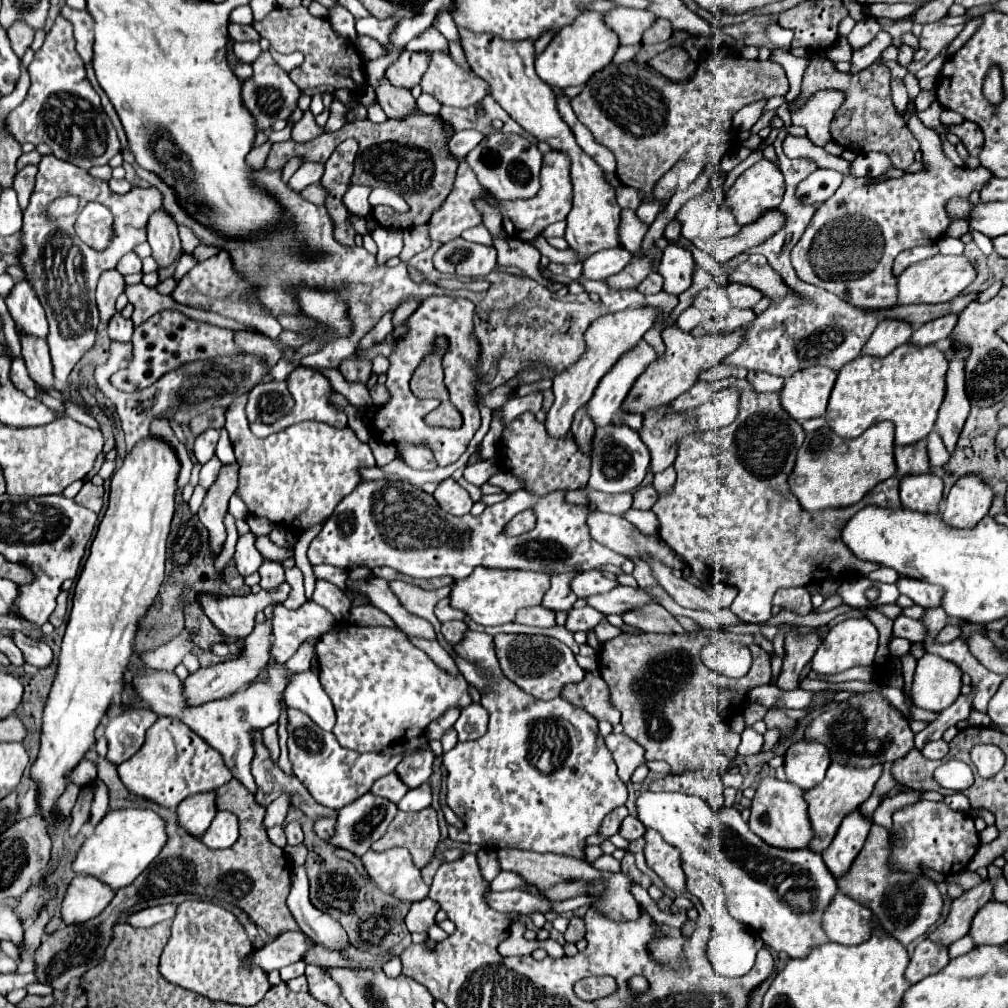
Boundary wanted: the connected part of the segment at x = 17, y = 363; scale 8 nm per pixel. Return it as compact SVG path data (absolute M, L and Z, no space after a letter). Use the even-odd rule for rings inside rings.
M16 357L16 359L12 361L10 377L12 377L14 385L16 385L20 391L24 391L30 399L36 399L38 391L36 391L34 381L30 381L30 375L28 375L28 371L26 371L26 365L24 365L24 359L22 359L22 357Z

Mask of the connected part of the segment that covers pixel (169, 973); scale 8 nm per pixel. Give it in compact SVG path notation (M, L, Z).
M184 901L176 907L172 935L160 957L160 973L166 981L178 983L210 1001L224 1001L252 1007L271 988L268 973L258 967L246 967L244 959L254 951L240 921L224 907L210 901Z

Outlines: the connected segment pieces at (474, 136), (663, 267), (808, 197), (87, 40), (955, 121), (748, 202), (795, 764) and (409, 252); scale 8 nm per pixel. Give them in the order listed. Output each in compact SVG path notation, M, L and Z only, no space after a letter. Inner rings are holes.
M458 131L458 133L454 133L454 137L450 139L450 153L454 155L454 157L458 157L458 159L462 159L462 157L466 157L480 141L482 141L482 133L478 133L478 131Z
M680 239L680 245L670 245L664 249L662 263L660 263L660 275L664 277L664 291L672 295L684 293L692 285L692 275L696 269L696 263L692 259L692 253L686 249L690 241Z
M816 169L808 179L798 185L796 197L804 203L824 203L844 181L846 173L830 171L830 169Z
M64 7L60 11L66 19L74 25L74 37L76 37L76 51L84 59L84 63L92 61L92 43L94 43L94 19L88 15L88 11L76 11L72 7Z
M944 109L942 115L940 115L940 123L946 125L946 127L950 127L950 125L960 125L960 123L964 123L964 117L962 117L960 113L956 113L956 111Z
M760 159L746 169L732 189L724 195L722 203L730 205L738 225L750 225L766 211L778 209L784 195L784 177L776 163Z
M794 741L784 755L784 769L788 781L804 791L822 783L828 765L830 753L826 745L818 741Z
M428 225L414 227L414 229L406 229L404 231L404 249L400 253L400 261L408 261L410 257L414 257L416 253L420 253L428 245L430 245Z

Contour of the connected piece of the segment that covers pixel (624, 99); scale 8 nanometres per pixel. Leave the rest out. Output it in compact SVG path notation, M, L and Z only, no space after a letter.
M720 47L720 49L710 49L708 55L704 55L704 57L698 61L698 67L696 67L696 73L694 73L694 77L692 77L692 83L672 83L672 81L666 79L666 77L656 77L656 75L652 75L650 71L646 71L642 65L638 65L638 63L634 63L634 61L628 61L628 63L622 63L622 65L610 63L606 69L602 69L600 73L596 73L596 75L584 85L584 91L582 91L578 97L572 99L572 109L574 109L576 117L578 117L578 121L580 121L582 125L586 125L586 127L592 131L594 139L596 139L600 145L608 147L608 149L614 153L616 163L618 163L618 165L616 165L616 175L618 175L620 183L626 185L626 187L638 189L638 191L642 193L642 203L648 203L648 201L654 201L652 189L654 189L656 181L658 181L672 165L676 165L678 161L684 161L684 163L704 163L704 161L708 161L710 157L716 157L718 151L720 151L722 147L730 149L728 145L734 141L734 135L732 135L732 131L734 131L732 117L734 117L736 111L740 111L742 107L746 107L746 105L750 105L750 103L754 103L754 101L758 101L758 99L770 98L774 97L774 95L786 95L786 93L788 93L788 79L786 79L784 69L782 69L778 63L774 63L774 61L748 61L748 59L742 59L742 57L734 57L734 55L730 53L728 47Z

